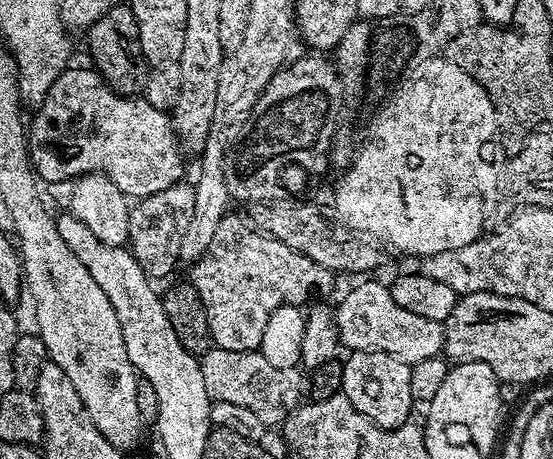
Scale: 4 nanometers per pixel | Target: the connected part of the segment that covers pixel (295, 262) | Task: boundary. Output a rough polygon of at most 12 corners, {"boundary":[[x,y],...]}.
{"boundary":[[243,218],[191,265],[213,345],[259,350],[335,274]]}

